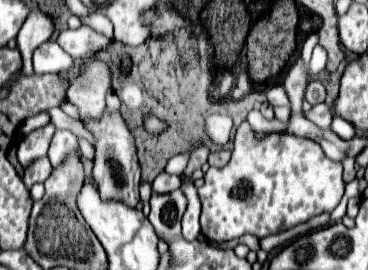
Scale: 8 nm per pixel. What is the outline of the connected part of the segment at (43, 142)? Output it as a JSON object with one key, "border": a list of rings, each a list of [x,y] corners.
{"border":[[[47,124],[43,128],[37,128],[33,130],[31,134],[23,136],[21,142],[17,144],[17,156],[19,156],[19,162],[23,166],[27,166],[29,162],[33,162],[35,158],[41,158],[47,154],[49,150],[49,144],[51,144],[51,138],[55,134],[55,126],[53,124]]]}

